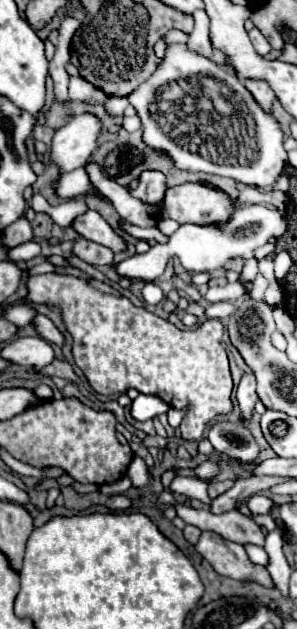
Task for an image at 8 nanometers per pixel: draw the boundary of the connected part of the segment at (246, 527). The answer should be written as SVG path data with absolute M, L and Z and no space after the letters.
M174 504L174 508L186 524L194 524L200 530L212 530L220 534L224 540L232 540L238 544L264 546L264 534L260 526L254 520L242 516L238 510L224 512L224 514L212 514L208 510L196 510L184 504Z

